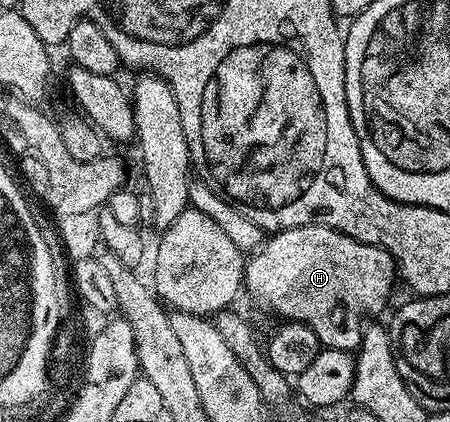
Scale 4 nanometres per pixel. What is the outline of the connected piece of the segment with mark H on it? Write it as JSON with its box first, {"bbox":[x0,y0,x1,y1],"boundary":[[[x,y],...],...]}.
{"bbox":[243,226,398,352],"boundary":[[[292,226],[288,230],[277,230],[271,236],[263,239],[263,245],[255,251],[244,263],[244,284],[243,289],[252,293],[252,298],[256,302],[261,302],[268,310],[273,310],[276,314],[281,314],[281,319],[301,322],[310,327],[314,332],[314,336],[318,336],[321,347],[330,349],[340,349],[351,352],[359,351],[362,341],[362,325],[360,321],[368,318],[371,314],[380,314],[384,310],[384,305],[388,302],[388,297],[392,294],[392,285],[397,285],[398,267],[396,261],[390,256],[390,252],[386,252],[381,246],[374,244],[366,244],[354,240],[350,236],[346,236],[342,232],[338,232],[334,228],[326,228],[325,226]]]}

